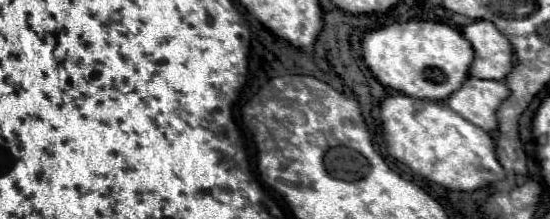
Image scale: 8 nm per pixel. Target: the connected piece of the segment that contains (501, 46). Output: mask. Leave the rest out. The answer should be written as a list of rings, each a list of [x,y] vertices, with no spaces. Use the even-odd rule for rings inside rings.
[[[473,21],[463,35],[475,49],[475,61],[469,73],[477,79],[505,79],[513,69],[513,47],[509,39],[491,21]]]

